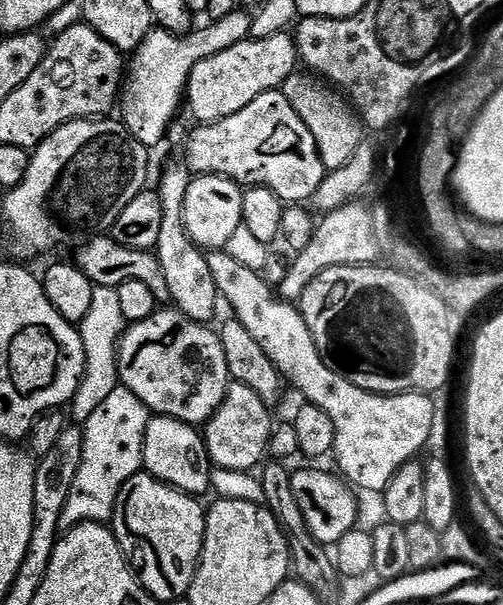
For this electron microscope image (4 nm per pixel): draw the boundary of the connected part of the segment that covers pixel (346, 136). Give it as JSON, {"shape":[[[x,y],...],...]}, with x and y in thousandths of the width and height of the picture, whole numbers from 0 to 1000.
{"shape":[[[588,119],[579,124],[563,137],[559,149],[567,155],[567,162],[575,165],[575,172],[583,175],[583,182],[606,202],[618,226],[624,228],[644,279],[666,283],[690,271],[694,261],[720,238],[726,215],[692,170],[668,150],[624,124],[604,121]]]}

